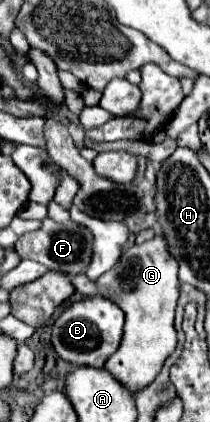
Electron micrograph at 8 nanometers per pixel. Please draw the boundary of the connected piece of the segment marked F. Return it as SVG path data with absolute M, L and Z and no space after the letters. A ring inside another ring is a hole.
M46 217L38 231L26 233L16 241L16 253L20 255L20 259L32 259L42 263L48 271L60 271L68 277L74 277L78 273L84 273L92 259L92 233L74 221L56 223Z

